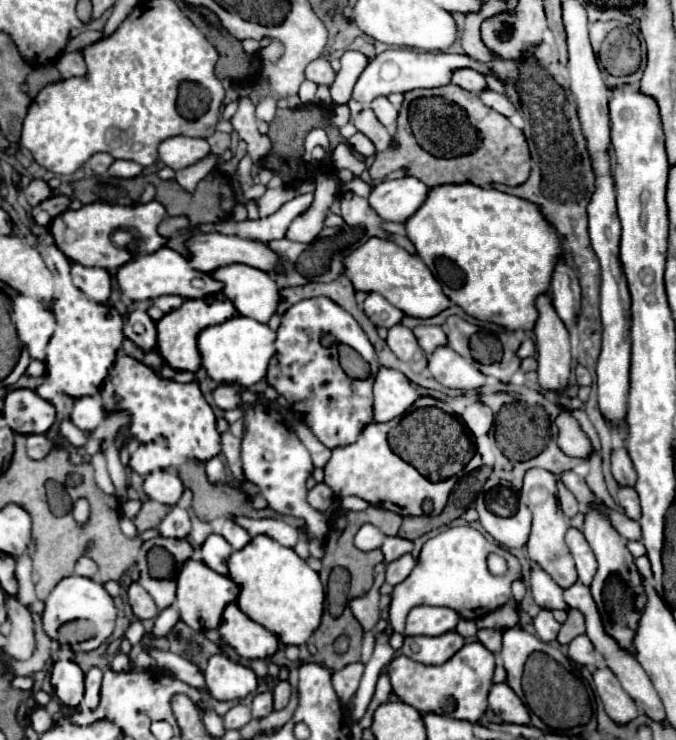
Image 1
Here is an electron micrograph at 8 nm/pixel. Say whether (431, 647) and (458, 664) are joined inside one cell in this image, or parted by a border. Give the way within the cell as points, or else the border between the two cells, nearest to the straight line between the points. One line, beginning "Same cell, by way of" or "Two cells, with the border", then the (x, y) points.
Two cells, with the border (399, 652), (410, 657), (413, 661), (418, 661), (425, 665), (442, 665), (466, 644)

